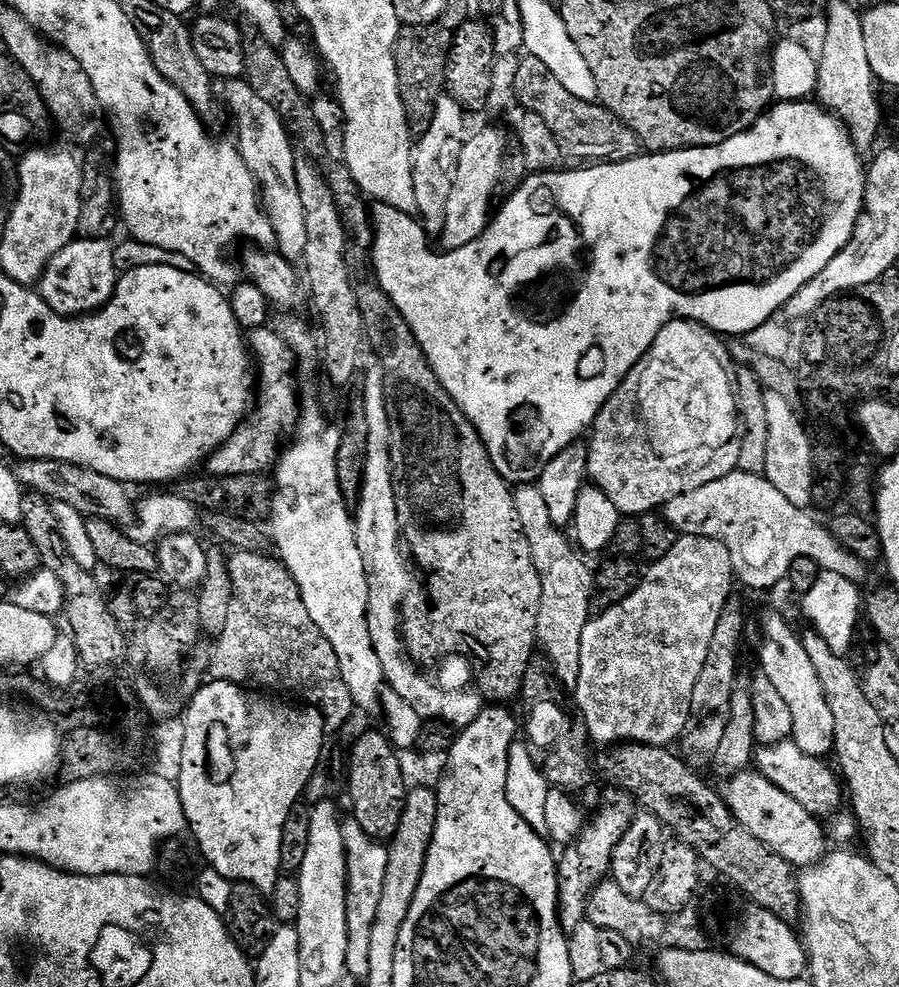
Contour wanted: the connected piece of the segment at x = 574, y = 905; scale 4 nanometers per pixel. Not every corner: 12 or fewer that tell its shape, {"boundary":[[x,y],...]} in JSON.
{"boundary":[[610,788],[557,859],[556,912],[570,934],[638,815]]}

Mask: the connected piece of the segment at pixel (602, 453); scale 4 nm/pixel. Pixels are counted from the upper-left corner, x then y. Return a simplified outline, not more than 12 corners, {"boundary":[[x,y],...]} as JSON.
{"boundary":[[645,357],[604,403],[587,441],[587,479],[621,517],[718,482],[664,460],[640,388]]}

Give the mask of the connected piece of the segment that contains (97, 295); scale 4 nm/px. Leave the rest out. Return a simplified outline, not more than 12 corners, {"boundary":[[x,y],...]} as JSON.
{"boundary":[[77,238],[40,275],[60,316],[112,300],[120,273],[107,240]]}

